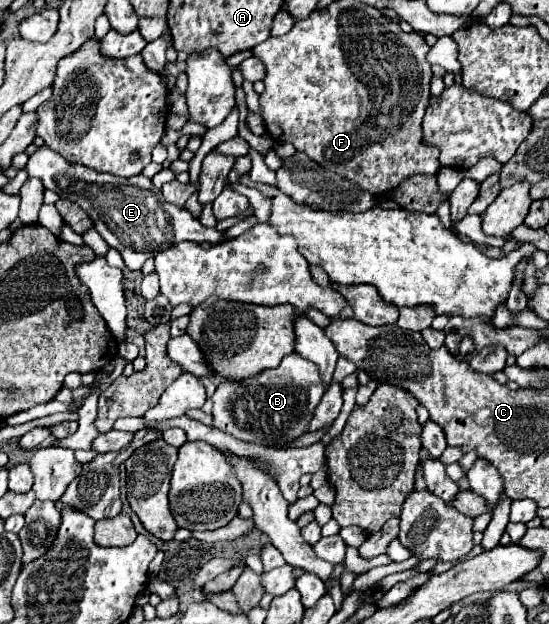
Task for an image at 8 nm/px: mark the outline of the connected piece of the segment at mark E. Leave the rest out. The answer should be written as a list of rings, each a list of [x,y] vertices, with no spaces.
[[[49,146],[37,148],[25,166],[29,176],[35,176],[43,182],[47,190],[53,190],[61,198],[67,198],[75,204],[79,204],[95,222],[95,230],[103,236],[103,240],[115,248],[127,270],[141,270],[145,260],[153,258],[153,254],[167,250],[173,244],[179,242],[195,242],[195,244],[217,244],[225,242],[227,236],[215,228],[205,228],[197,218],[191,216],[189,210],[181,210],[179,206],[173,206],[165,202],[159,188],[153,186],[153,182],[145,176],[131,176],[121,178],[113,174],[101,174],[93,172],[85,166],[67,162],[61,154],[51,150]]]

